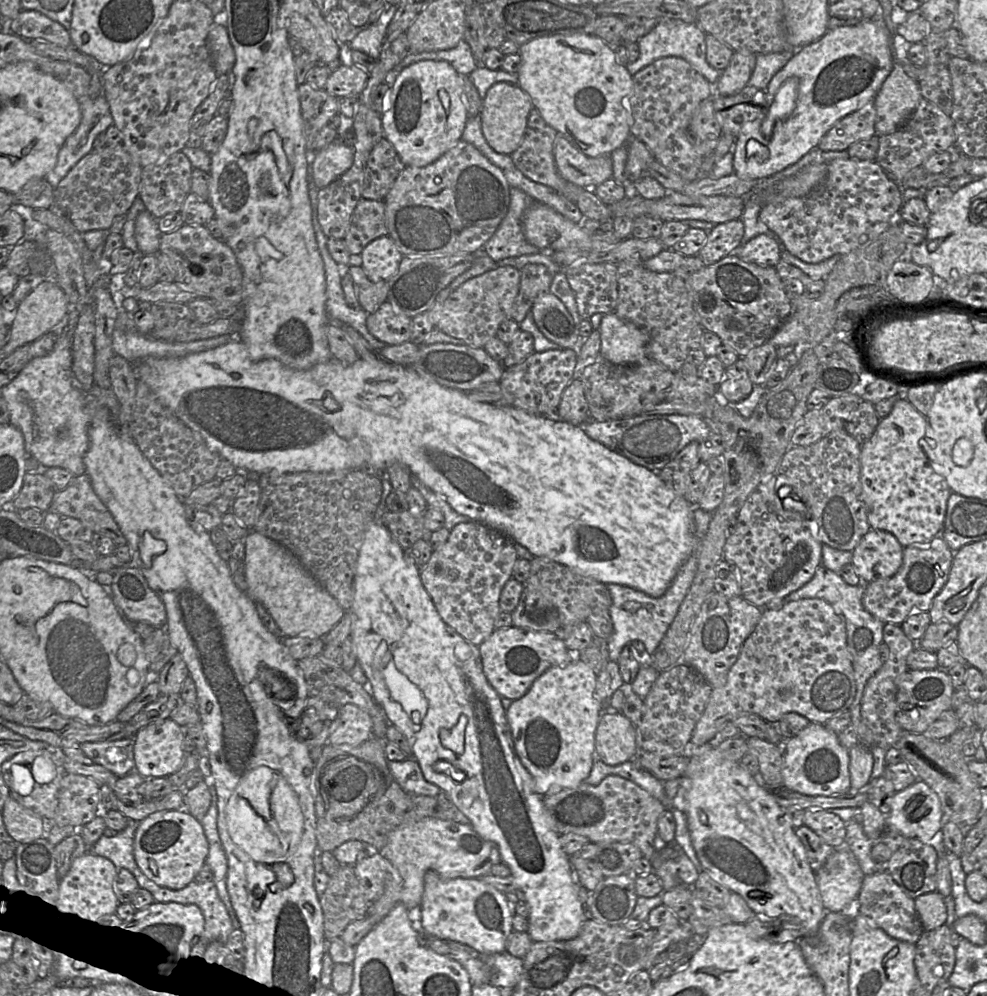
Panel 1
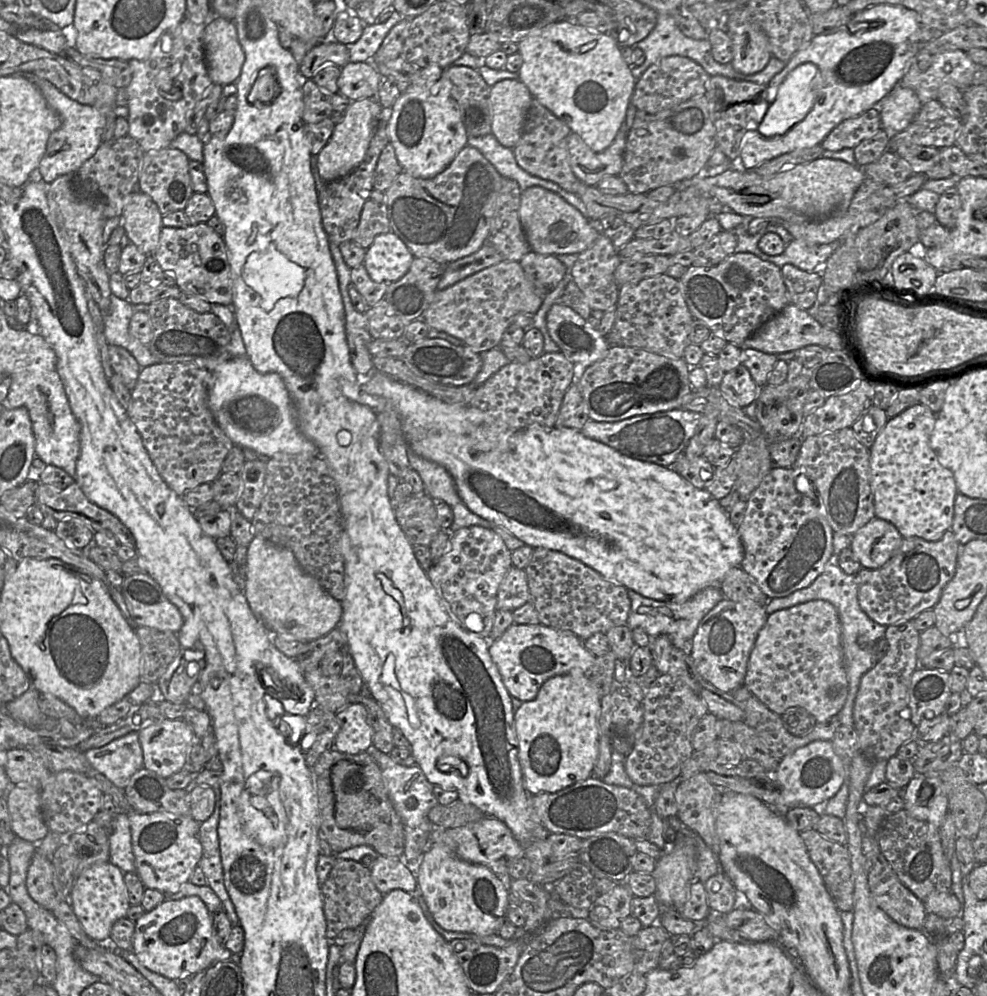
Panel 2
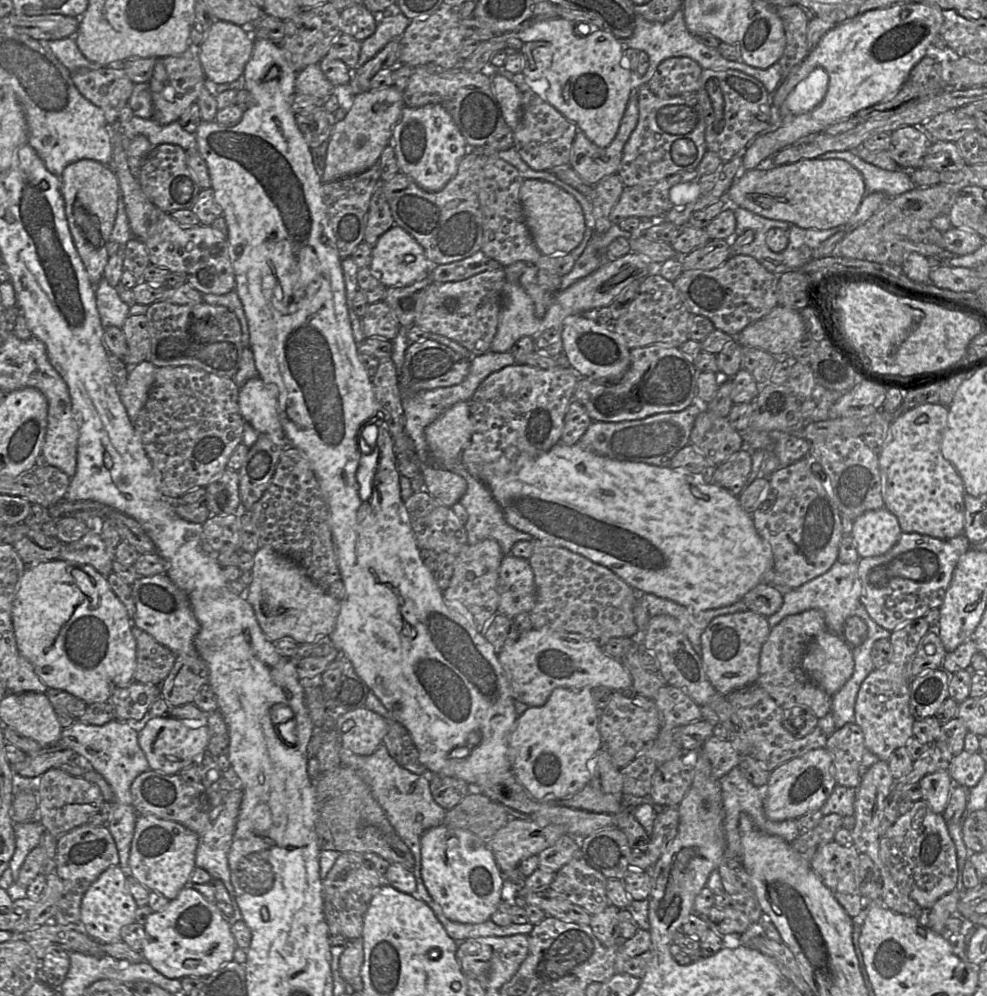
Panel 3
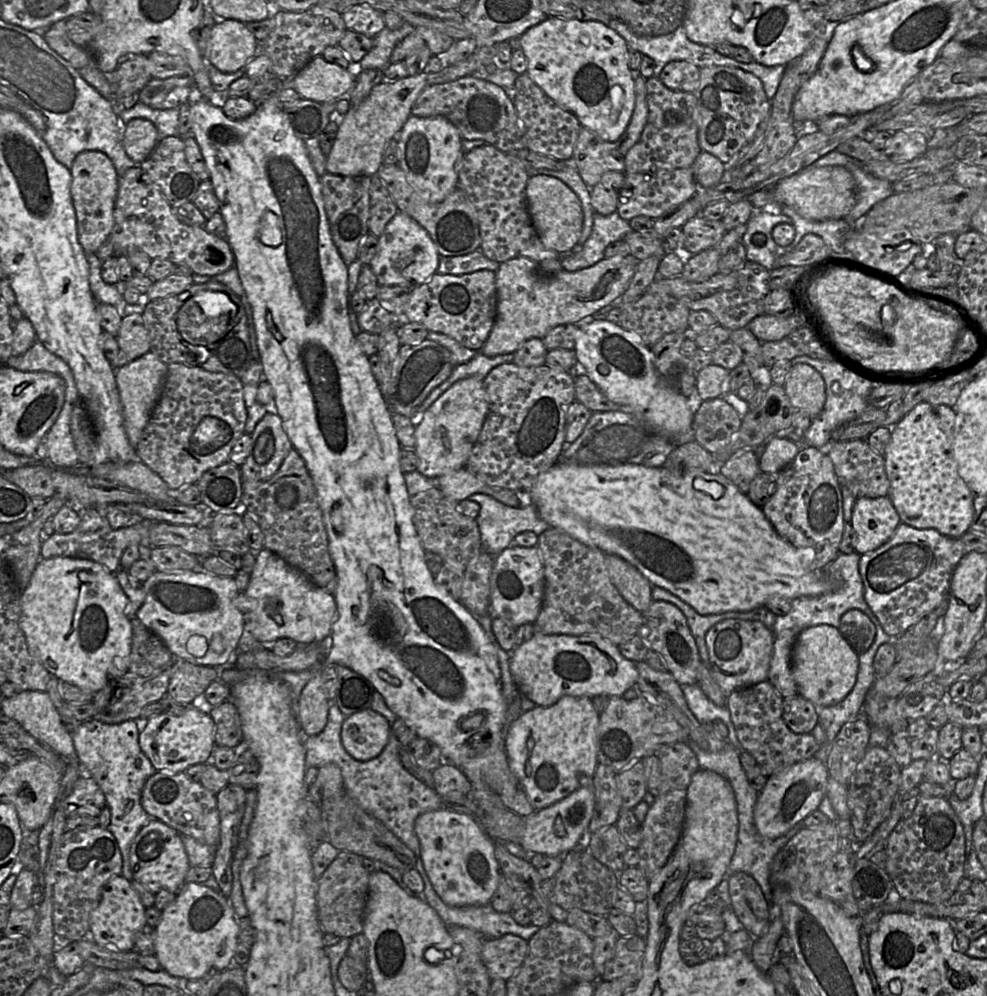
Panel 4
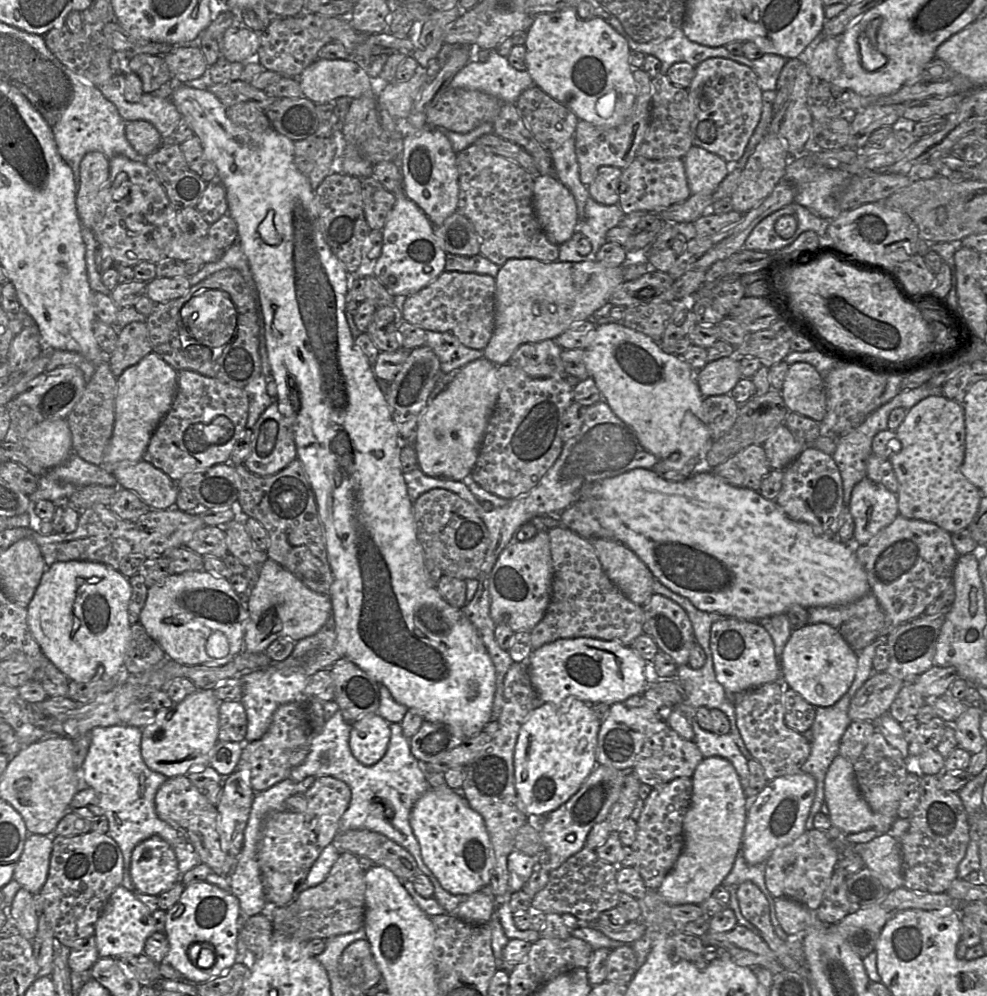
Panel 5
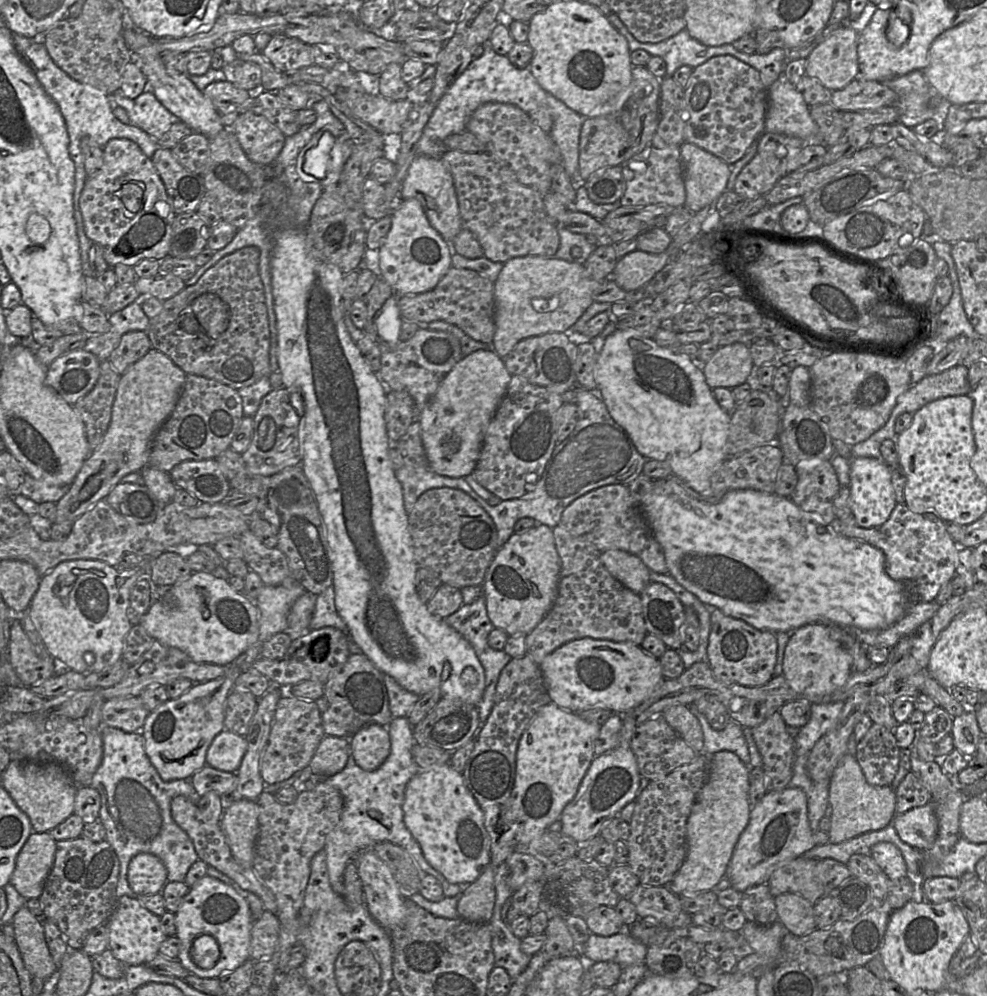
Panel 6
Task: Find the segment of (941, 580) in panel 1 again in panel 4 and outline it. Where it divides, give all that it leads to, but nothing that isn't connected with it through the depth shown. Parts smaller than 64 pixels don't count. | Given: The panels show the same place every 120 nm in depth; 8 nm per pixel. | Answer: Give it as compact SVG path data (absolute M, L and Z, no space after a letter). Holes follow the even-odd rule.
M902 522L886 543L860 556L864 599L887 635L892 639L900 636L948 598L952 573L963 556L960 538L945 536L932 528L917 529Z

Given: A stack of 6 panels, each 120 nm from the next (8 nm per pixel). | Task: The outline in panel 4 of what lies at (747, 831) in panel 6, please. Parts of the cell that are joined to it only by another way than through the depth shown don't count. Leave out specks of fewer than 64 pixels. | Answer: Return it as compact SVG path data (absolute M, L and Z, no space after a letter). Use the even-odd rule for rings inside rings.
M815 756L792 764L769 776L754 806L753 816L758 833L765 838L778 838L817 810L826 796L829 778L826 764Z

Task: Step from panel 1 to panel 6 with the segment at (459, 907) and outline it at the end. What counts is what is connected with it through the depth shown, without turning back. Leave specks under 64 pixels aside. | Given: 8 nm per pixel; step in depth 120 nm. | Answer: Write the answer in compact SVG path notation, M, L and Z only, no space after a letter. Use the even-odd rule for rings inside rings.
M449 762L446 764L438 765L438 766L430 766L426 769L421 769L419 772L414 775L410 781L407 783L404 795L403 802L403 819L407 829L410 831L412 836L418 842L421 847L423 856L426 861L438 872L440 872L448 882L452 884L459 884L462 886L462 891L465 886L473 883L485 870L485 868L490 863L490 841L487 831L484 827L484 816L481 808L479 807L477 801L474 796L465 786L463 774L455 771L450 765Z

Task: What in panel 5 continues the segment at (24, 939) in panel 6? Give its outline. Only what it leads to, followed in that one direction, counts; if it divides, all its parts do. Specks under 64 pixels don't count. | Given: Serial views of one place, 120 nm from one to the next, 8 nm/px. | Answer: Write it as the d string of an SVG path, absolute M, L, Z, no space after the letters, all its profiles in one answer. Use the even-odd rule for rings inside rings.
M21 887L16 893L6 918L13 918L18 934L32 941L38 927L39 913L34 909L33 894Z

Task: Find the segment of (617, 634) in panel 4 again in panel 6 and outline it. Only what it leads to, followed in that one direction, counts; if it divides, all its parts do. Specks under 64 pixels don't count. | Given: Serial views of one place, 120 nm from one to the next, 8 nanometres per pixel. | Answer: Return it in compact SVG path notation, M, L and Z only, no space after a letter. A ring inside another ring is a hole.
M561 525L552 528L561 561L555 601L539 624L526 635L526 653L538 665L563 644L580 638L634 643L640 646L647 635L640 595L617 581L605 568L601 552L591 543L573 536Z

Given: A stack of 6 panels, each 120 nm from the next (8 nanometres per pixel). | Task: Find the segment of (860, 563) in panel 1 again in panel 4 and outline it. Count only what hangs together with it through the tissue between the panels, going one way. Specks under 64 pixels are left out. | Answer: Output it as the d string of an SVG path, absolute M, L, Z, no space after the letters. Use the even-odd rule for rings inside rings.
M889 496L857 498L854 503L851 524L855 531L853 547L855 552L862 555L874 551L886 543L894 534L901 519Z

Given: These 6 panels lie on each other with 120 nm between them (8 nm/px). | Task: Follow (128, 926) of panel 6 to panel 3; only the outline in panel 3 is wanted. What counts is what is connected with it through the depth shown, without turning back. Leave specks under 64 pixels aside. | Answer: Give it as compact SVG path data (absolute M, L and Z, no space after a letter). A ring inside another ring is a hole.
M119 865L107 868L91 884L81 902L80 924L92 939L111 944L121 941L121 930L124 926L135 922L138 906L127 886L127 872Z

